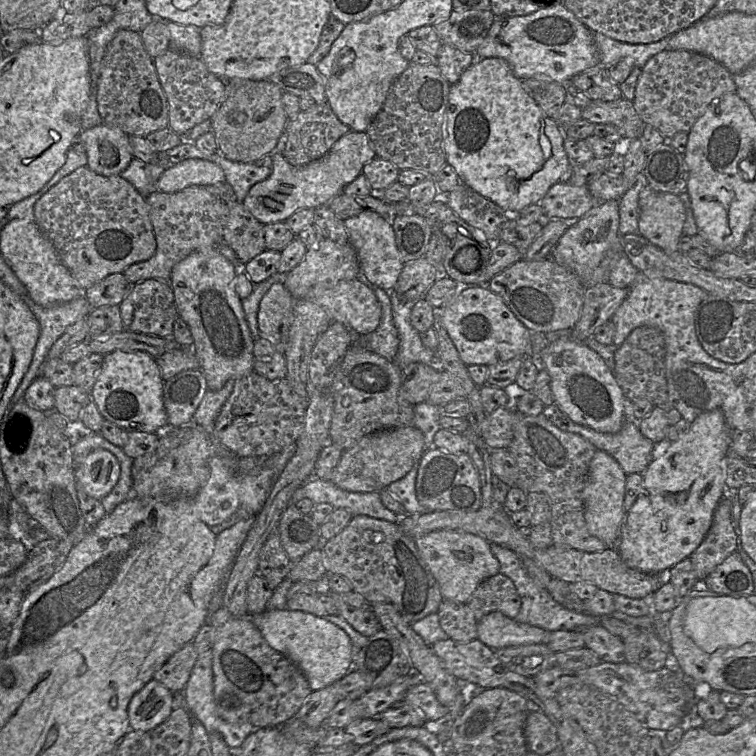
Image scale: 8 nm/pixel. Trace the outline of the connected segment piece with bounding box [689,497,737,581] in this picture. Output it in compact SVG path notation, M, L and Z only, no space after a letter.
M723 497L714 511L706 536L689 556L698 580L704 581L716 566L735 551L737 535L732 523L731 501Z

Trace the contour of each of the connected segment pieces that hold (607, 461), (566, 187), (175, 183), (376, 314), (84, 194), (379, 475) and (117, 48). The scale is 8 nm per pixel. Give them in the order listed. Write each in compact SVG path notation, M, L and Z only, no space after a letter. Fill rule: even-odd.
M596 450L583 490L584 517L590 534L602 540L606 547L617 548L627 514L624 509L626 476L620 464L610 454Z
M560 181L548 190L546 195L539 202L539 205L543 209L544 218L546 220L553 220L580 219L599 203L603 202L599 202L596 198L592 196L587 185L572 186L566 181Z
M186 159L165 169L156 182L156 189L175 193L193 185L222 182L225 182L225 174L217 164L202 159Z
M359 279L342 280L315 298L313 302L321 306L332 320L343 323L348 329L360 335L376 330L382 316L381 305L374 290Z
M87 166L64 176L43 194L34 204L34 219L52 242L63 264L83 289L110 274L123 273L131 264L150 259L157 247L146 198L120 175L102 176Z
M413 425L375 431L343 450L330 481L348 491L380 492L392 482L403 478L419 463L424 452L424 434Z
M121 29L107 44L96 84L96 102L102 123L118 128L128 136L146 137L169 128L167 98L141 33Z

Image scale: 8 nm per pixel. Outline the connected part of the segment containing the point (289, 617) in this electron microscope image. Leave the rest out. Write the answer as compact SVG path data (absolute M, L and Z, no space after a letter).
M266 609L251 615L267 643L288 657L305 675L310 689L323 689L346 676L352 668L356 650L348 634L330 621L314 614L285 609Z

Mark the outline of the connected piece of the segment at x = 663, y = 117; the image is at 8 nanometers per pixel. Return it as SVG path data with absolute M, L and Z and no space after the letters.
M664 50L652 57L642 68L633 104L642 121L656 128L669 141L677 133L688 133L711 102L724 94L735 91L733 75L714 59L687 50Z

